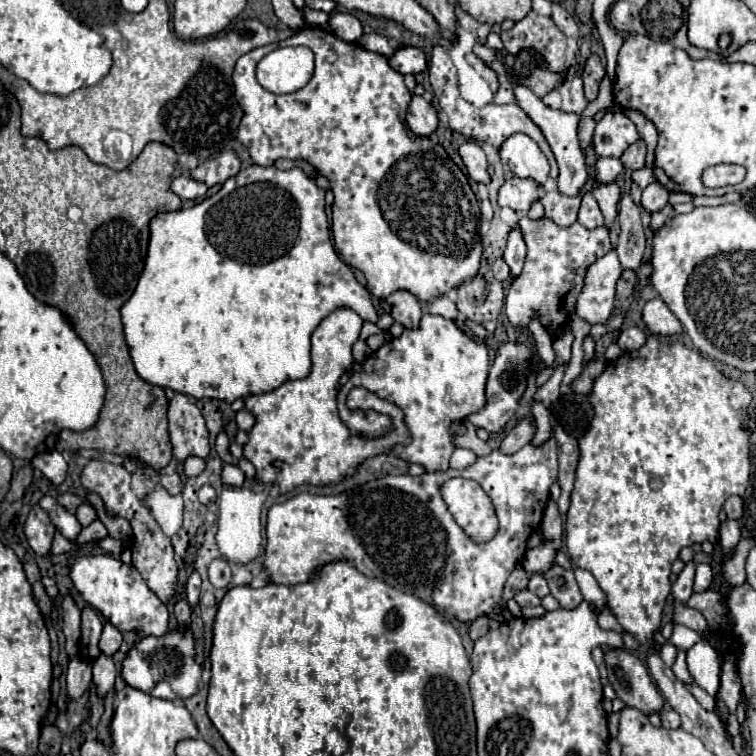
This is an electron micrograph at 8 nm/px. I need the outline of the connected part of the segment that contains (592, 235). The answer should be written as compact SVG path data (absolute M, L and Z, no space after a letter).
M521 217L517 225L523 231L529 251L521 275L513 279L505 297L505 313L509 317L509 323L517 329L527 327L531 317L539 315L549 335L557 335L559 327L565 325L567 317L575 311L575 301L579 289L583 287L587 267L611 249L609 233L605 227L591 231L579 223L573 223L567 229L559 229L559 225L555 225L553 221L531 221L529 217Z

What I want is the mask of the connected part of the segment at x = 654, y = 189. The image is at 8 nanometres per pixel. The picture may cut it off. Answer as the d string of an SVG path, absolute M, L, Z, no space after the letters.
M651 183L651 185L647 185L647 187L643 189L641 205L643 205L649 213L655 213L655 209L661 209L667 201L669 201L669 191L663 189L663 185Z

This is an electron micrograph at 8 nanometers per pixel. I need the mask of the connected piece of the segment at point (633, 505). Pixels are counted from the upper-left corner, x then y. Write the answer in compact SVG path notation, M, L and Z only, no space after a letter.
M649 335L647 343L641 349L625 353L619 359L615 359L613 363L609 363L609 367L601 373L601 377L595 379L593 393L589 395L589 399L595 407L595 419L593 419L589 431L579 439L581 459L579 459L579 467L577 467L575 489L571 493L571 505L569 505L569 511L567 511L567 521L565 521L567 555L571 557L571 561L577 567L593 573L599 587L607 593L609 607L611 607L613 615L617 617L619 625L629 635L633 635L639 641L641 647L657 649L657 643L655 643L653 637L659 631L661 611L663 611L665 599L671 591L669 575L671 575L673 561L677 559L681 547L687 547L687 545L693 545L693 543L703 543L703 541L715 543L717 533L719 533L719 513L721 513L725 499L731 497L731 495L743 495L745 489L747 489L749 467L751 467L749 465L749 431L743 431L741 423L745 423L749 419L747 405L751 401L751 393L747 391L747 387L743 383L731 381L725 375L721 375L711 359L705 359L697 351L687 349L681 341L665 345L665 343L661 343L659 337Z

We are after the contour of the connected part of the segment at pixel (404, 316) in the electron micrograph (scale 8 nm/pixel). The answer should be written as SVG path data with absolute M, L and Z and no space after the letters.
M395 291L387 297L387 303L391 305L391 315L397 323L401 323L405 329L417 329L421 315L423 315L423 305L407 291Z

